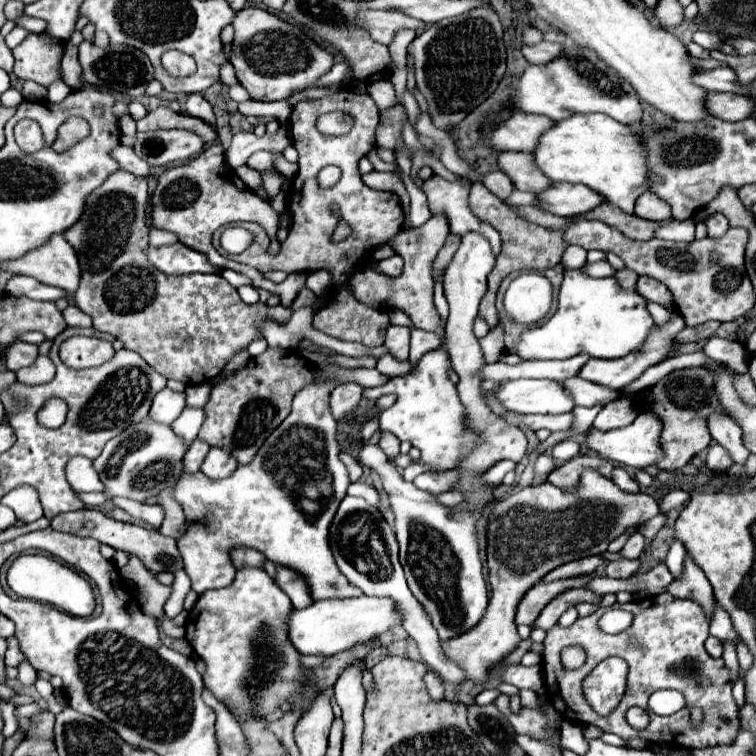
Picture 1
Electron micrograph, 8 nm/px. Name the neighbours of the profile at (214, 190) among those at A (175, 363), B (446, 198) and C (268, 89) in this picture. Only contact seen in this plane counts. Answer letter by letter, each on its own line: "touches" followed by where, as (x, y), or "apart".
A: touches (149, 210)
B: apart
C: apart

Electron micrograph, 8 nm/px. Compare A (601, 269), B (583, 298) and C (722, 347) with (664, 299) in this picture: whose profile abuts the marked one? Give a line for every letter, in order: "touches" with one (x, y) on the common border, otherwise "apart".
A: apart
B: touches (641, 295)
C: apart

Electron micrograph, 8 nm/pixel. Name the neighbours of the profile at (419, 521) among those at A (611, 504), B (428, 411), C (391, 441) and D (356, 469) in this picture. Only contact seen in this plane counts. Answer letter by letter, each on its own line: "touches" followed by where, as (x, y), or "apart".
A: touches (475, 625)
B: touches (404, 478)
C: touches (384, 452)
D: touches (360, 462)

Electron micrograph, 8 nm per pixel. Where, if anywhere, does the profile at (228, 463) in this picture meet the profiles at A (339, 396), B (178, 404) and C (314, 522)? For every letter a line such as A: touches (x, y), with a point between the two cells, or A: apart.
A: apart
B: apart
C: touches (217, 479)

